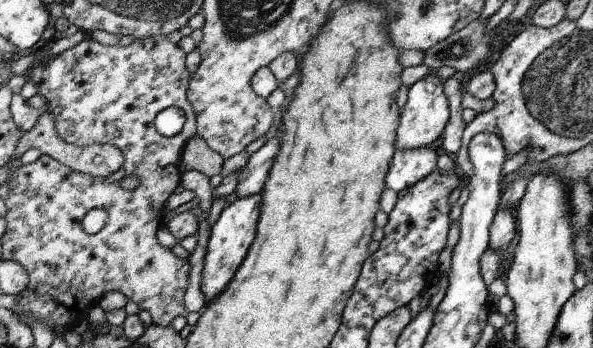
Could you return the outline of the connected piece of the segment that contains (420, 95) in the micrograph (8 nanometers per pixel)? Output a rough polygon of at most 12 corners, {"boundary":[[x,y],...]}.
{"boundary":[[429,72],[408,91],[396,148],[429,146],[450,108],[444,83]]}

